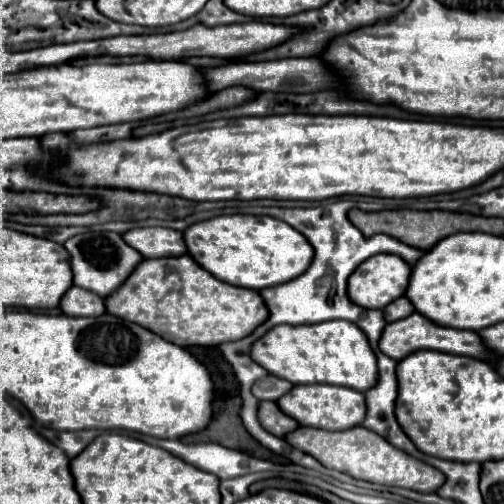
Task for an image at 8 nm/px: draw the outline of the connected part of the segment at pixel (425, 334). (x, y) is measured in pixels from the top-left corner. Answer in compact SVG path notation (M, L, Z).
M418 312L406 316L402 320L386 324L384 332L382 332L382 338L380 338L380 350L382 350L382 354L386 354L388 358L392 358L396 362L406 358L408 354L412 354L416 350L438 350L438 352L448 352L448 354L464 354L464 356L472 356L472 358L480 358L480 360L490 360L492 358L476 332L436 326Z

